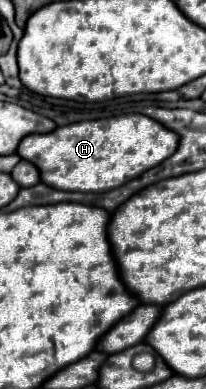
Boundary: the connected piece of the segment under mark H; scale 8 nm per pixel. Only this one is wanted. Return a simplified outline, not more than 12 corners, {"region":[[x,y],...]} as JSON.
{"region":[[120,114],[22,138],[42,182],[104,192],[162,164],[180,136]]}

